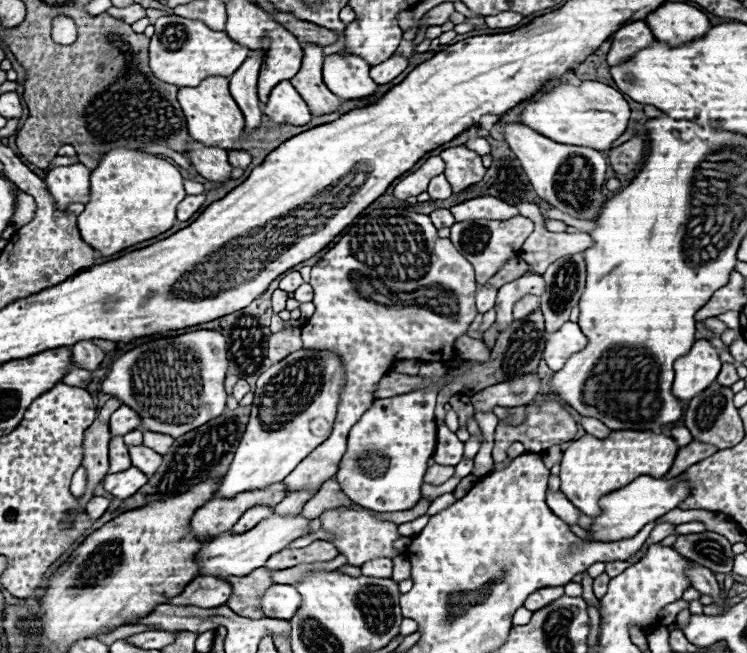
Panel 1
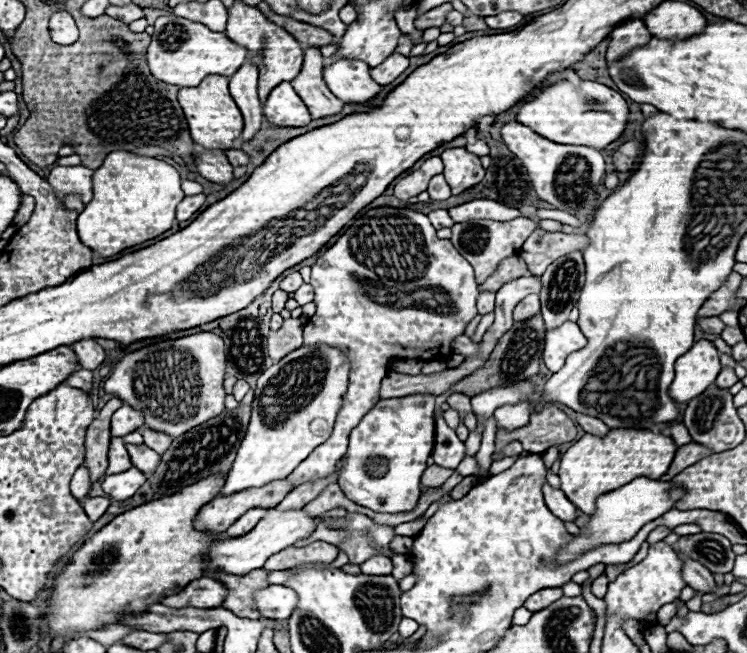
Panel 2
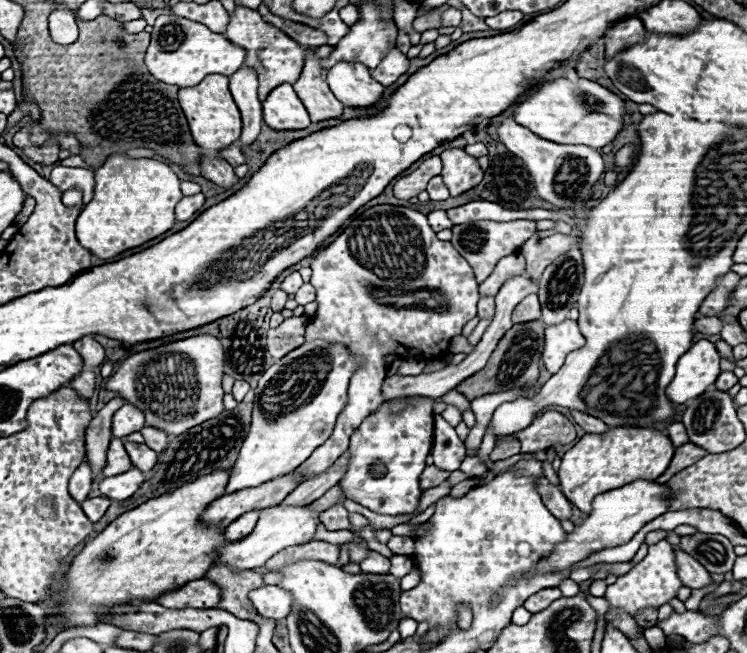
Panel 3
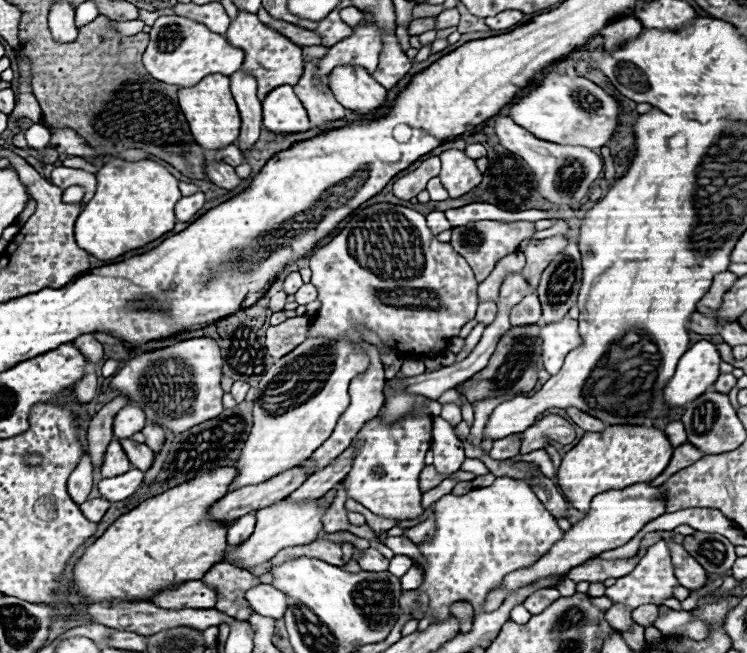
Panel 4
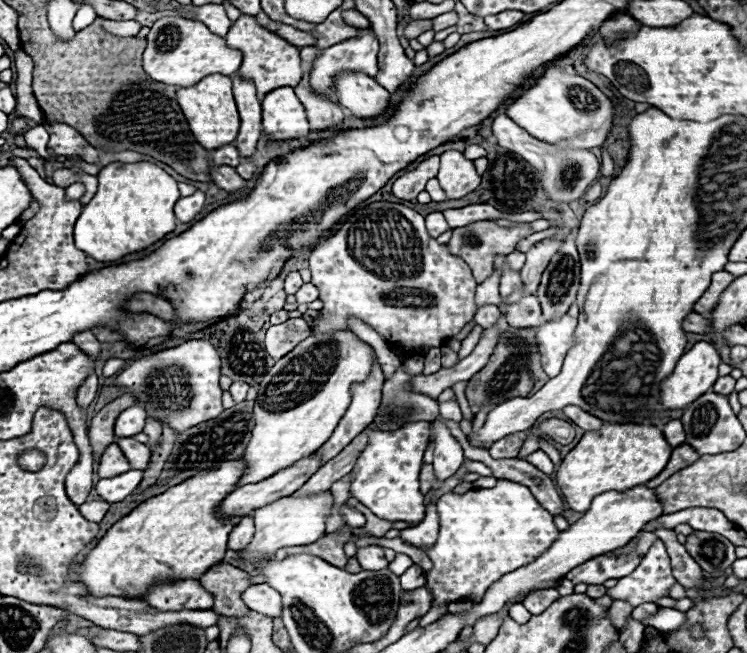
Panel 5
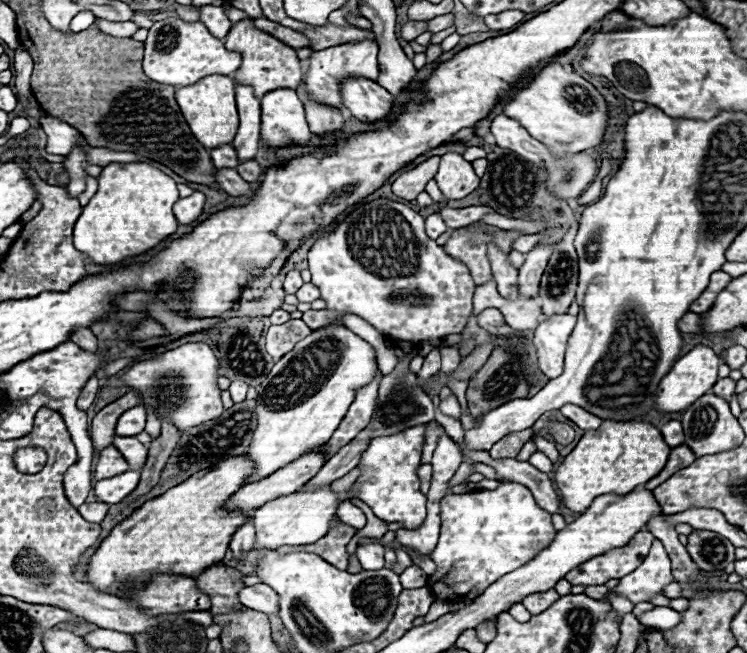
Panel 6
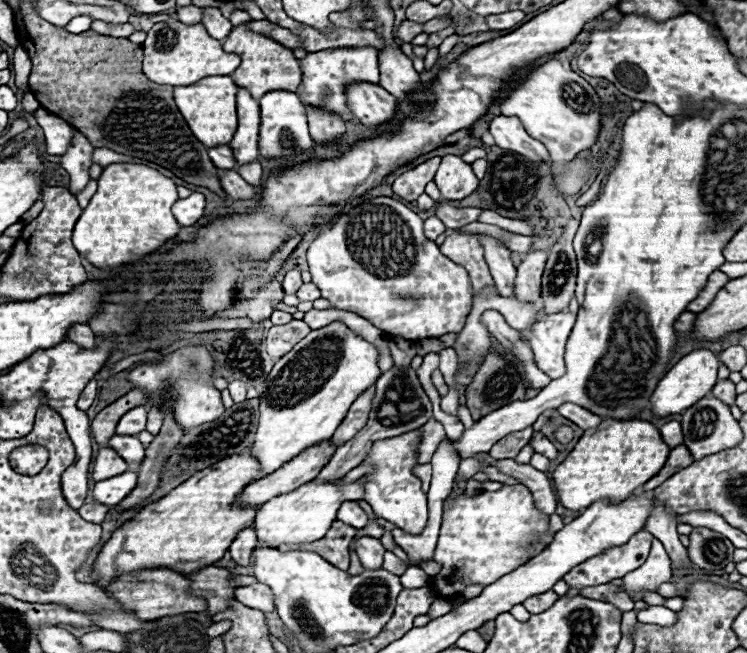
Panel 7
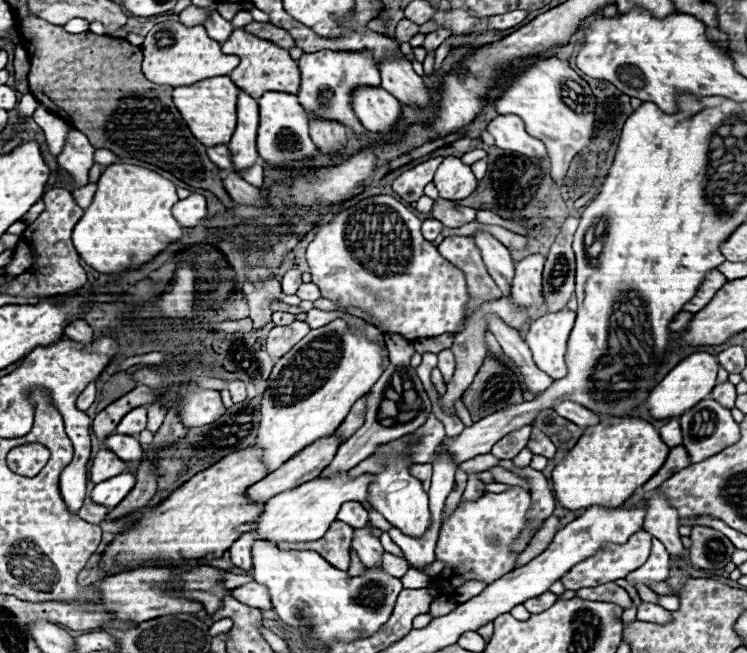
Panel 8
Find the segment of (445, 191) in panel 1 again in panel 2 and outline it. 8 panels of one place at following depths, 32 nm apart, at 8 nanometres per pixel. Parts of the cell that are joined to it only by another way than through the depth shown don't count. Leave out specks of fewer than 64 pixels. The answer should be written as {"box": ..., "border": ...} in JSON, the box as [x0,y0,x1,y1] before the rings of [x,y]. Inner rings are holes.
{"box":[428,176,450,200],"border":[[[434,176],[430,180],[430,186],[428,186],[428,194],[430,194],[430,200],[446,200],[450,198],[450,188],[448,184],[444,182],[444,176]]]}

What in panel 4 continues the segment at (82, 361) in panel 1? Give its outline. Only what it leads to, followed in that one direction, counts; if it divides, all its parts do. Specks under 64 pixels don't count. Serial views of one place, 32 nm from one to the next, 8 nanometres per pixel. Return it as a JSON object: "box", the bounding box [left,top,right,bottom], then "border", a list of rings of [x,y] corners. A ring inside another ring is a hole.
{"box":[74,334,102,364],"border":[[[82,334],[74,340],[74,346],[88,358],[90,364],[96,364],[102,358],[102,344],[94,338],[94,334]]]}

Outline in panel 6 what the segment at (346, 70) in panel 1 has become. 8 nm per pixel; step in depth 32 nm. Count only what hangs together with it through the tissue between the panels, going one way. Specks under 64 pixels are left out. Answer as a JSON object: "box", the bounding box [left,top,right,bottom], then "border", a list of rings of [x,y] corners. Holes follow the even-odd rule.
{"box":[342,78,394,124],"border":[[[366,78],[344,80],[342,98],[344,98],[344,106],[352,112],[352,116],[366,124],[386,120],[392,114],[392,106],[394,106],[394,96],[376,82]]]}

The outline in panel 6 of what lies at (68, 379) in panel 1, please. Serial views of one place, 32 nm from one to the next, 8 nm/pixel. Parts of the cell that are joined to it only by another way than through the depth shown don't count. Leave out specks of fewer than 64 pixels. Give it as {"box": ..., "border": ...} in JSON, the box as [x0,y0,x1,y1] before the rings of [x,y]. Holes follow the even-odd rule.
{"box":[78,376,98,410],"border":[[[92,376],[92,378],[86,382],[86,386],[82,388],[82,392],[80,392],[78,408],[80,408],[80,410],[86,410],[86,408],[94,402],[96,392],[98,392],[98,380],[96,380],[96,376]]]}

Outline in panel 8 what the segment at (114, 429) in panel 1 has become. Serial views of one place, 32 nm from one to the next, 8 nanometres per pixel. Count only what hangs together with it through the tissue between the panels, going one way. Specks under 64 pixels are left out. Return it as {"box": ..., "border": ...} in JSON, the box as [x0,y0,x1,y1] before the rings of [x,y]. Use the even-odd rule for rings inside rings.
{"box":[116,406,146,434],"border":[[[144,406],[128,412],[116,428],[116,432],[120,434],[140,434],[142,430],[146,430],[146,408]]]}

